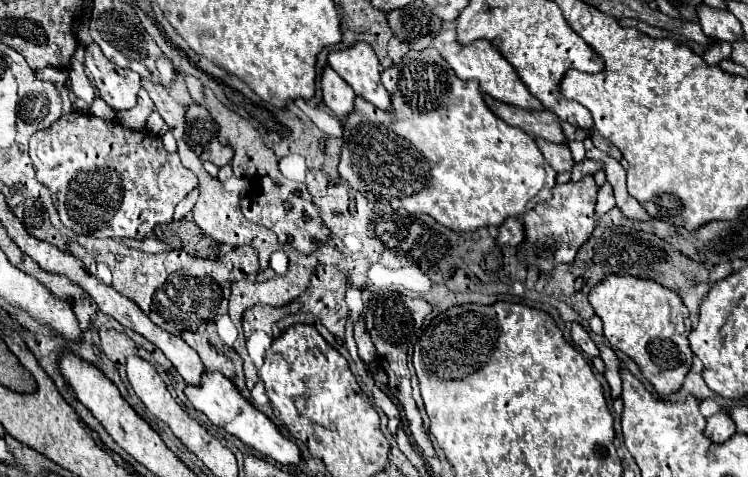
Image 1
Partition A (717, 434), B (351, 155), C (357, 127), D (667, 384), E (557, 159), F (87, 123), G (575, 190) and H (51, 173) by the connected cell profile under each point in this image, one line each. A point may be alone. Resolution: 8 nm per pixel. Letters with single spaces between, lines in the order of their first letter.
A
B C
D
E
F H
G

